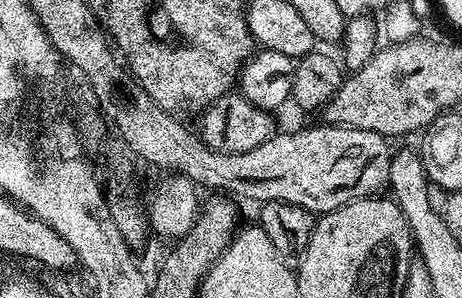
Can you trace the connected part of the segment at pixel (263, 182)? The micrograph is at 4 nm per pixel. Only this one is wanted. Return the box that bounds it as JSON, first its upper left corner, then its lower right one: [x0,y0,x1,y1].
[126,112,392,214]

